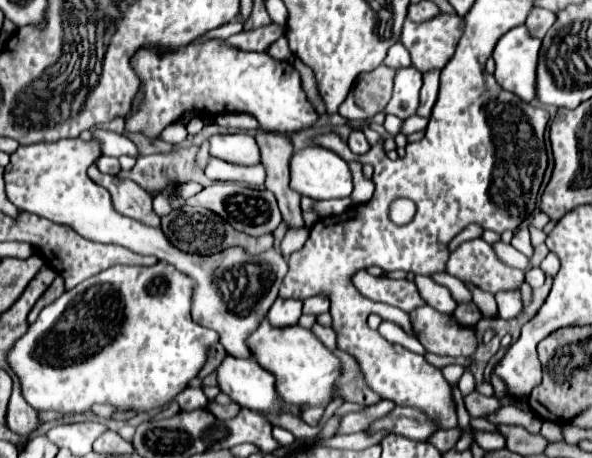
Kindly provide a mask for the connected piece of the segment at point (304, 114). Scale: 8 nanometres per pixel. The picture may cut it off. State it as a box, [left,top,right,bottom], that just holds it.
[125,39,319,139]

